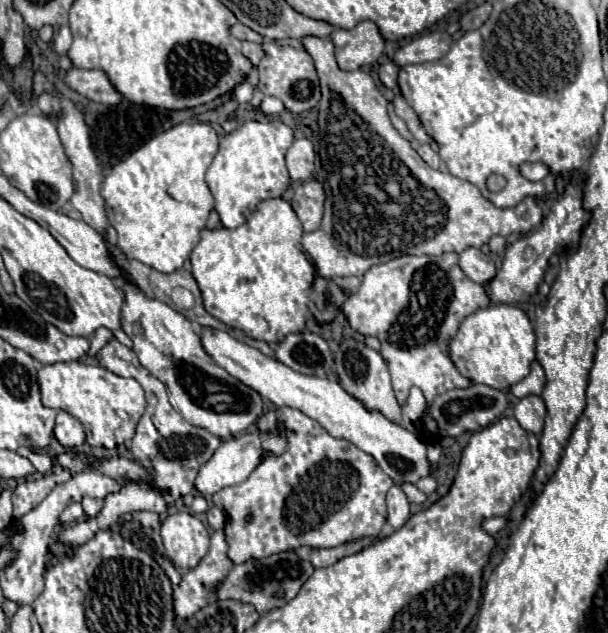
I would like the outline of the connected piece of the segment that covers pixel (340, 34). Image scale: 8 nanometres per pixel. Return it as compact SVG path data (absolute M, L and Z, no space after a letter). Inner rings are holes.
M370 20L356 24L352 30L336 28L330 40L342 70L358 70L360 66L374 64L384 52L384 36Z

